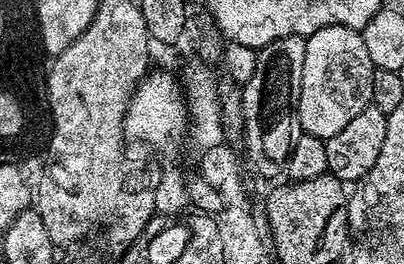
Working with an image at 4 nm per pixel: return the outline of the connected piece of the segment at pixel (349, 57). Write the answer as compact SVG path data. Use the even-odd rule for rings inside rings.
M330 25L305 38L306 58L302 64L302 85L296 122L299 130L319 139L334 137L362 109L372 106L376 71L366 53L363 34L357 28Z

